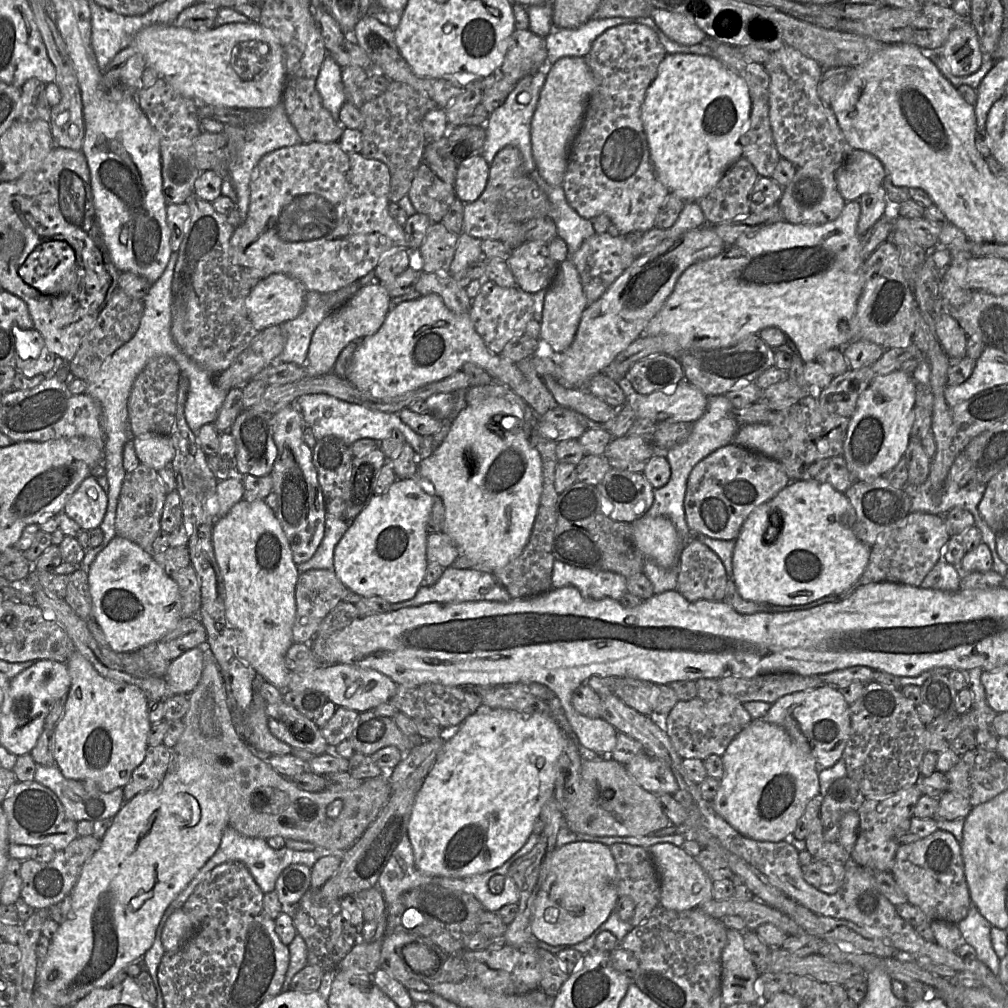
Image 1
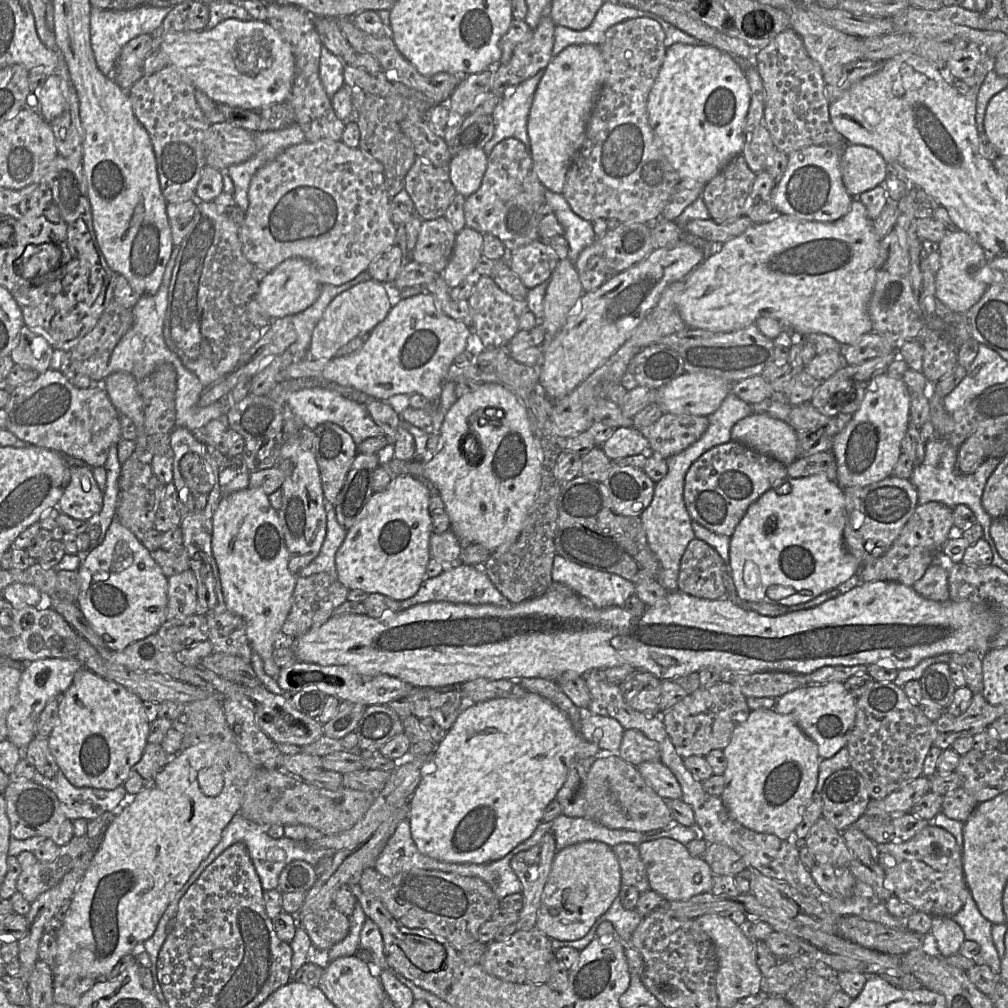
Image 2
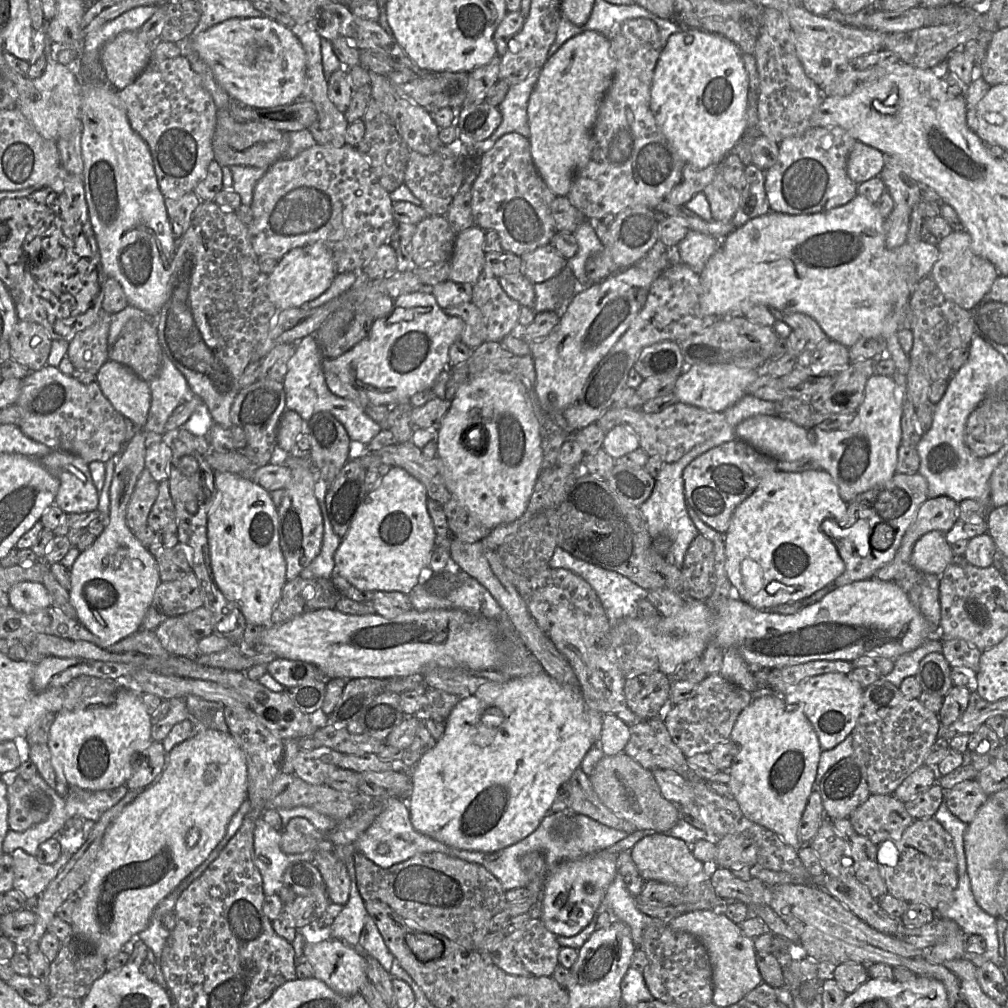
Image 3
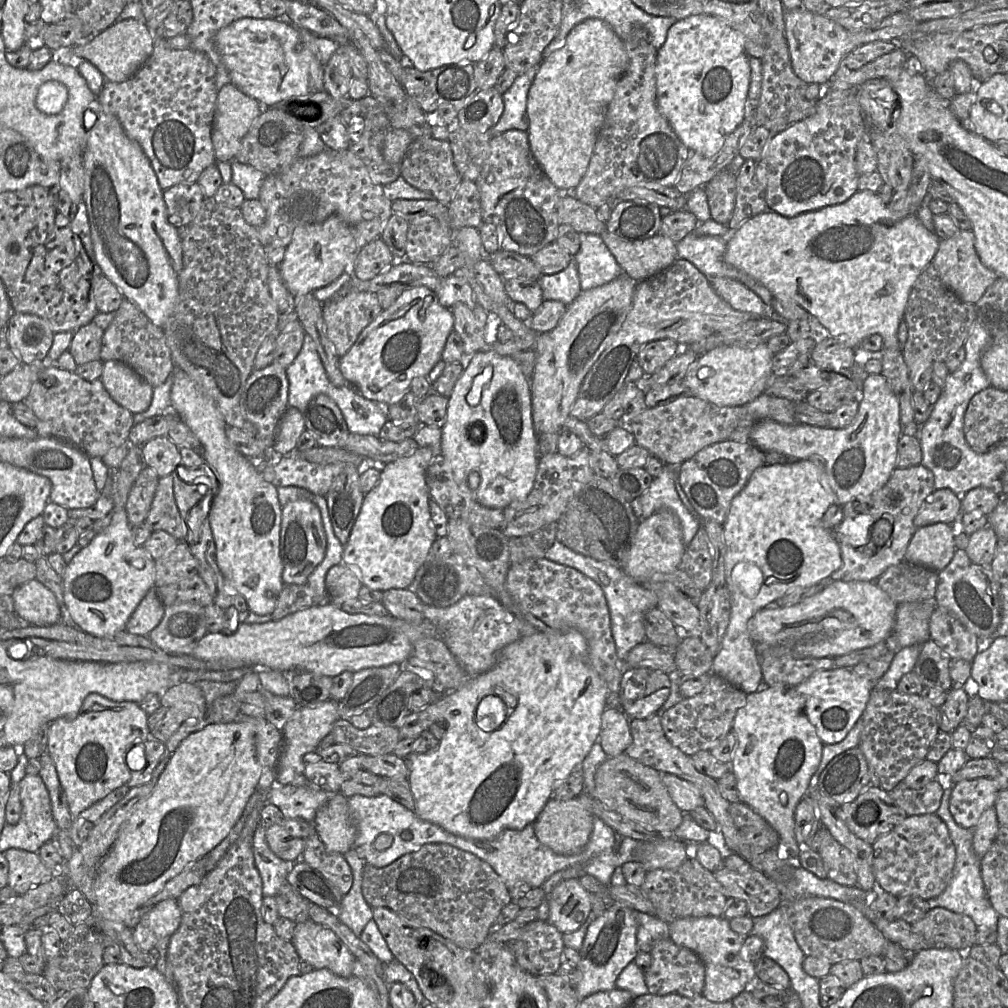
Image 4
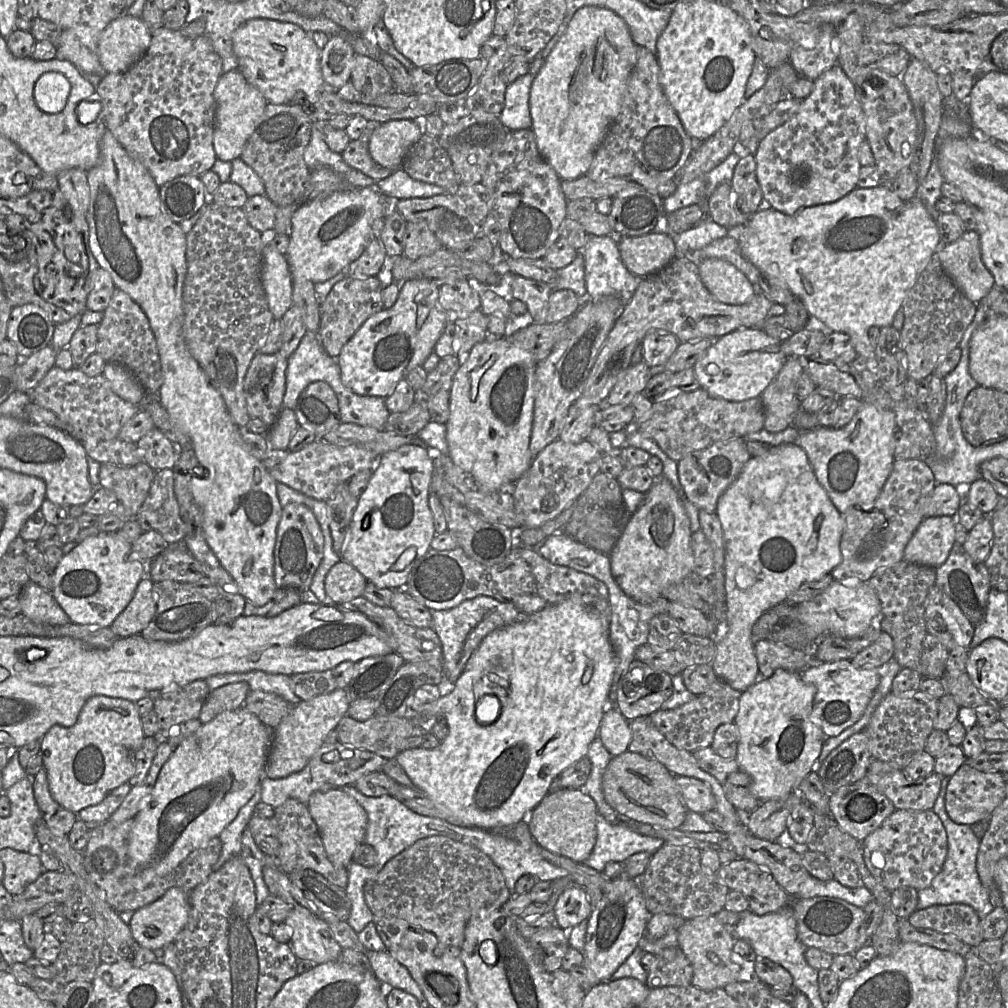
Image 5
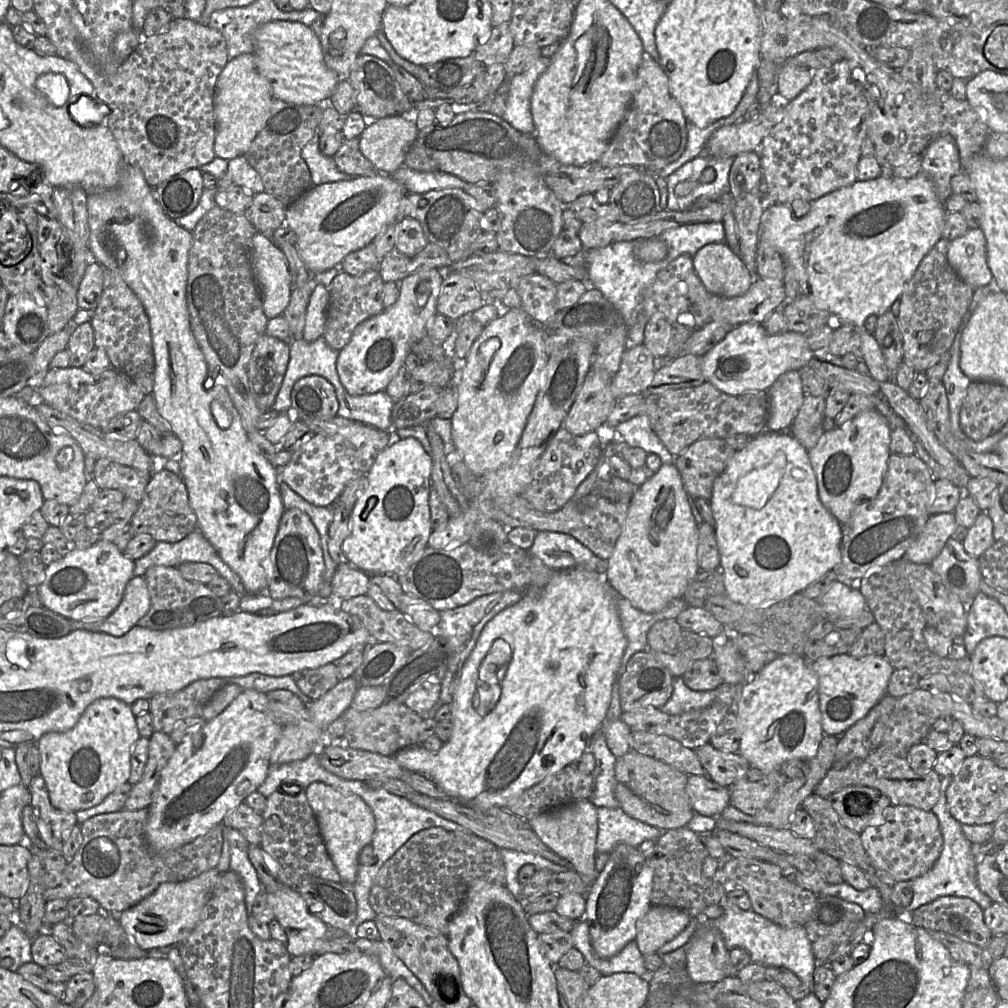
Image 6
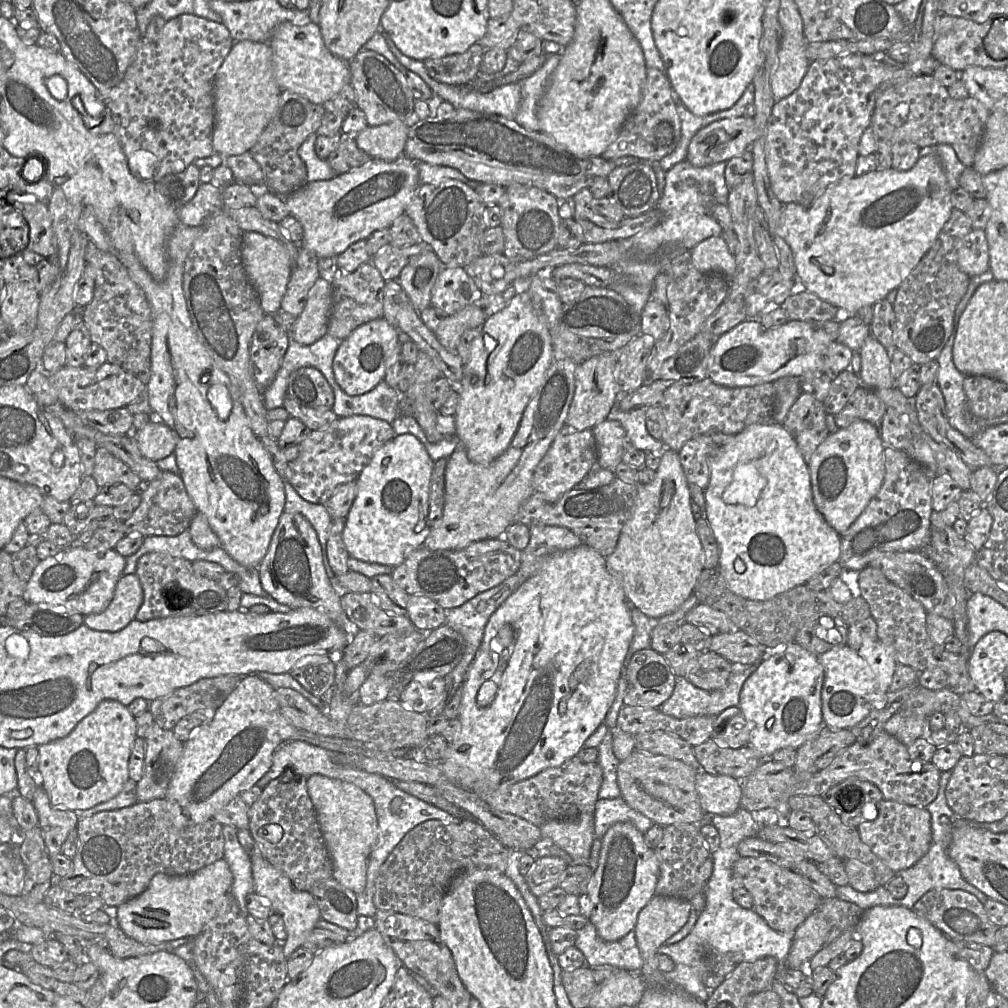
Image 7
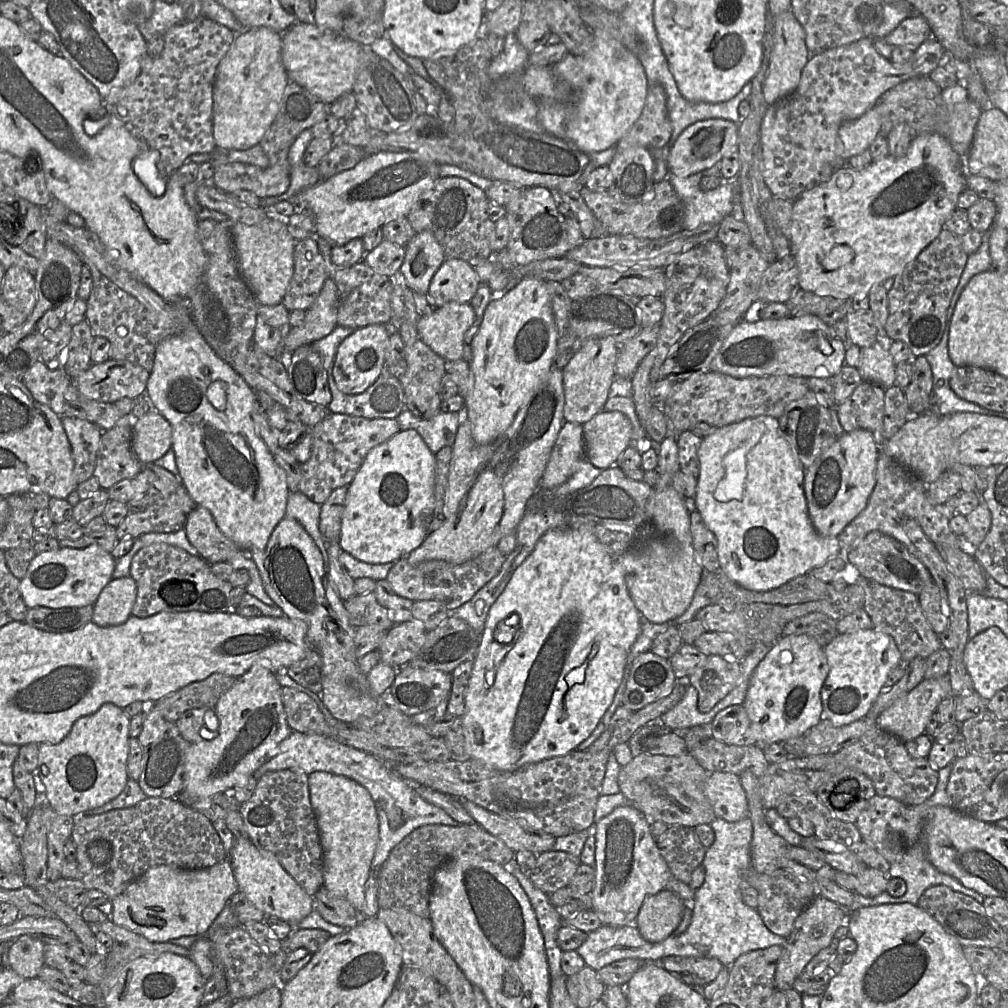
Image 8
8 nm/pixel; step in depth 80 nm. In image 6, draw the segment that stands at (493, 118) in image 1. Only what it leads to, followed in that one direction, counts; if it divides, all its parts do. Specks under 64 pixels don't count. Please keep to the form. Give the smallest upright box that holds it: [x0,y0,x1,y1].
[502,56,550,135]

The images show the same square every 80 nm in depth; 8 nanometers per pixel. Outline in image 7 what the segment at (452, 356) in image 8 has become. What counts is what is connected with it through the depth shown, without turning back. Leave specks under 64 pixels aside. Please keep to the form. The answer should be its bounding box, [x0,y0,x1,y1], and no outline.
[433,305,487,352]

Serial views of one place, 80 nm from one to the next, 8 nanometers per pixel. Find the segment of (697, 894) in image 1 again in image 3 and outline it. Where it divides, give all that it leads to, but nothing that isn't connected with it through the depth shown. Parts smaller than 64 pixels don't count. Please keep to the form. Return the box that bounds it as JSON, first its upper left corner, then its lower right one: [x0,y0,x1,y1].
[631,833,710,886]

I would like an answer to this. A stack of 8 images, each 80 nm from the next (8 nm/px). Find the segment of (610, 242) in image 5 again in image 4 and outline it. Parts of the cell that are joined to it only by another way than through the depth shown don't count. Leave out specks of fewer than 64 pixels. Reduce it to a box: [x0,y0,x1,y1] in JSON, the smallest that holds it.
[573,232,623,291]

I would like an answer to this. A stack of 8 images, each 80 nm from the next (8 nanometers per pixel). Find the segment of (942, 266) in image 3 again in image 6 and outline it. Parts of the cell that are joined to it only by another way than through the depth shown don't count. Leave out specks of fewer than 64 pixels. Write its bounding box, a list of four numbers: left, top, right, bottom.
[947,229,993,290]

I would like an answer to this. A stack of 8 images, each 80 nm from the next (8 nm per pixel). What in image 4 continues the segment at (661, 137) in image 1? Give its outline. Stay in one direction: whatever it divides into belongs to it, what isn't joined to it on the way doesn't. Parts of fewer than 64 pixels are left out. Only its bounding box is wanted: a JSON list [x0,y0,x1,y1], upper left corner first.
[655,15,750,157]

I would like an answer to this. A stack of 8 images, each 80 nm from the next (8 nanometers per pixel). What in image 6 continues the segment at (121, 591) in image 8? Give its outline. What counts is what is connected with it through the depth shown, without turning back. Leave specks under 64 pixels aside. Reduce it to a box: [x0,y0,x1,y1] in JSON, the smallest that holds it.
[70,576,151,637]

